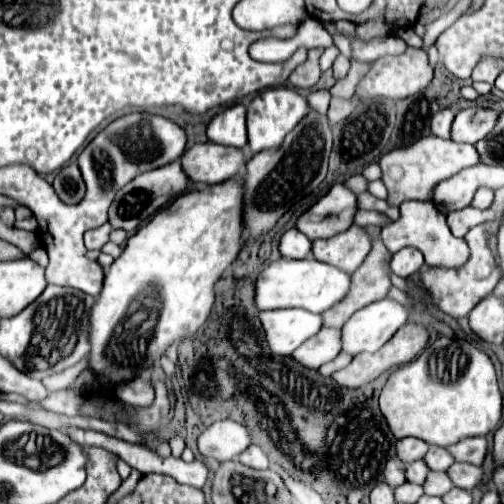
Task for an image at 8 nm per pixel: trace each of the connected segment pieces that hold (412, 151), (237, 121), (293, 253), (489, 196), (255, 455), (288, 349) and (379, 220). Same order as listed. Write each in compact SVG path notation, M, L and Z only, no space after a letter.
M426 136L424 140L416 140L416 144L400 150L392 150L380 158L380 166L384 172L384 184L390 192L388 204L400 206L404 200L426 200L432 202L434 188L456 176L456 172L476 166L480 162L480 154L472 144L458 144L452 140L440 140L436 136Z
M236 104L222 114L214 116L212 122L206 128L208 140L218 144L228 144L236 148L246 146L246 108L242 104Z
M296 228L284 232L284 236L280 238L280 252L284 258L292 258L292 260L304 260L312 256L312 240L308 236L304 236L302 232L298 232Z
M480 188L472 200L472 208L478 208L478 210L488 210L494 202L494 192L490 188Z
M252 444L244 454L240 454L238 460L240 460L242 464L248 464L250 468L256 468L256 470L266 470L268 464L270 464L270 460L268 460L268 456L264 454L264 450L262 450L260 446L256 446L256 444Z
M300 308L262 312L260 322L264 322L266 340L272 352L280 356L290 356L300 344L316 336L316 332L322 328L320 314L312 314Z
M358 210L356 218L354 218L354 224L358 226L376 226L376 228L382 228L384 224L390 224L392 220L386 218L384 214L376 212L376 210Z

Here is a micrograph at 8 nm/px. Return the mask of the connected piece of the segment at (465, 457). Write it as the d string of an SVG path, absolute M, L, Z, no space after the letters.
M464 438L458 444L450 446L452 456L456 456L456 462L470 462L476 466L482 466L486 452L488 452L488 440L486 438Z

